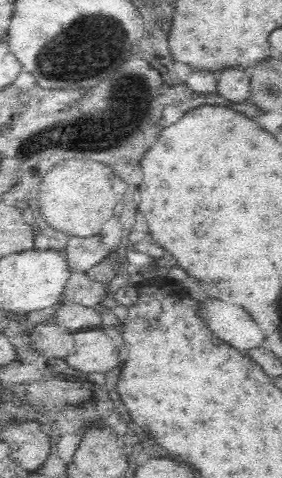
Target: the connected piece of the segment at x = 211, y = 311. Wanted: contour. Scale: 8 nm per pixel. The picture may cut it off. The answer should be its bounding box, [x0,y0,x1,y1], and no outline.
[200,300,264,352]

